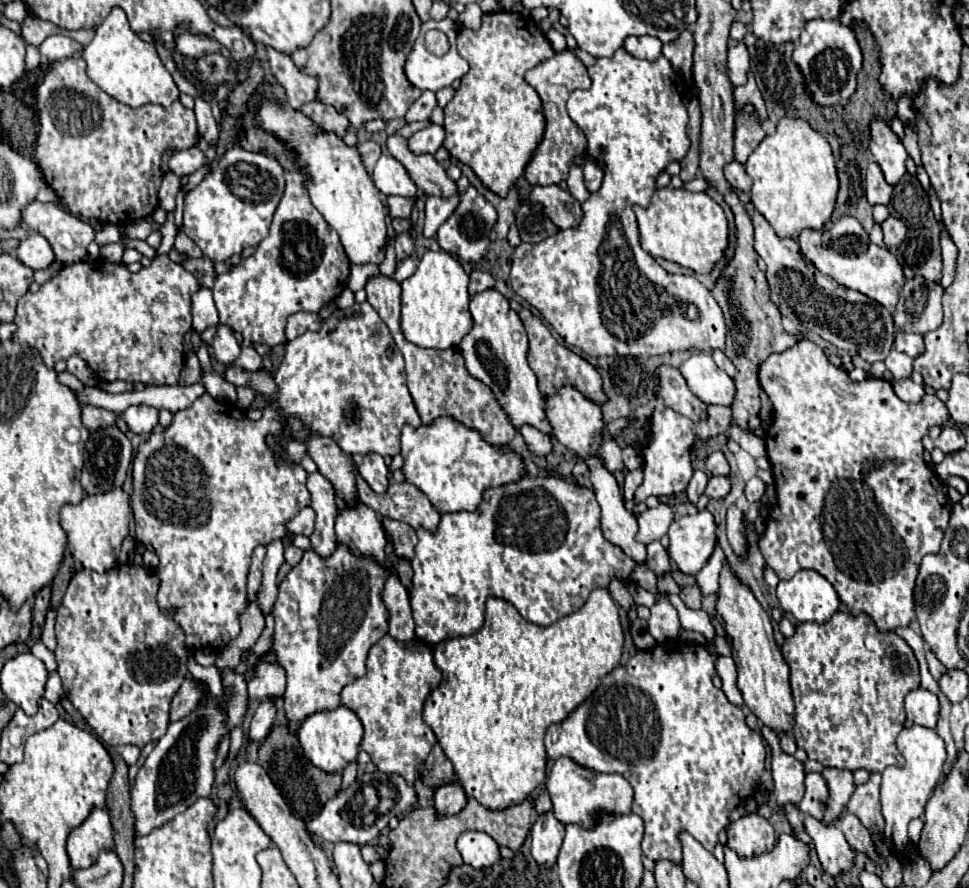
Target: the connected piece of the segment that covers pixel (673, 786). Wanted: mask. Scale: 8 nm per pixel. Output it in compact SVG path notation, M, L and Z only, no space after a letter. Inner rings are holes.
M675 642L675 644L669 644L669 646L655 646L653 650L639 650L635 656L629 658L627 664L623 666L617 666L613 672L605 674L601 678L601 684L597 686L597 690L579 706L575 708L567 720L563 720L561 724L553 724L549 726L547 734L545 734L545 748L547 748L547 754L549 758L557 760L561 756L569 756L573 758L577 764L585 766L585 768L591 768L595 772L617 772L621 776L625 776L629 780L629 784L633 786L635 790L635 796L633 796L633 810L635 814L639 814L645 822L645 836L643 836L643 854L653 860L653 862L659 862L659 860L669 860L677 866L681 866L681 842L679 842L679 832L689 832L695 840L701 842L701 846L705 850L713 850L715 844L717 844L717 834L729 824L729 814L731 810L739 804L739 800L745 796L745 794L753 794L755 792L755 786L759 784L759 778L763 774L763 768L765 768L765 744L763 744L763 738L759 732L751 730L747 724L745 724L745 714L741 710L741 706L735 706L727 700L725 692L715 688L713 686L713 676L717 674L715 670L715 654L711 654L707 650L707 646L689 646L685 642Z

